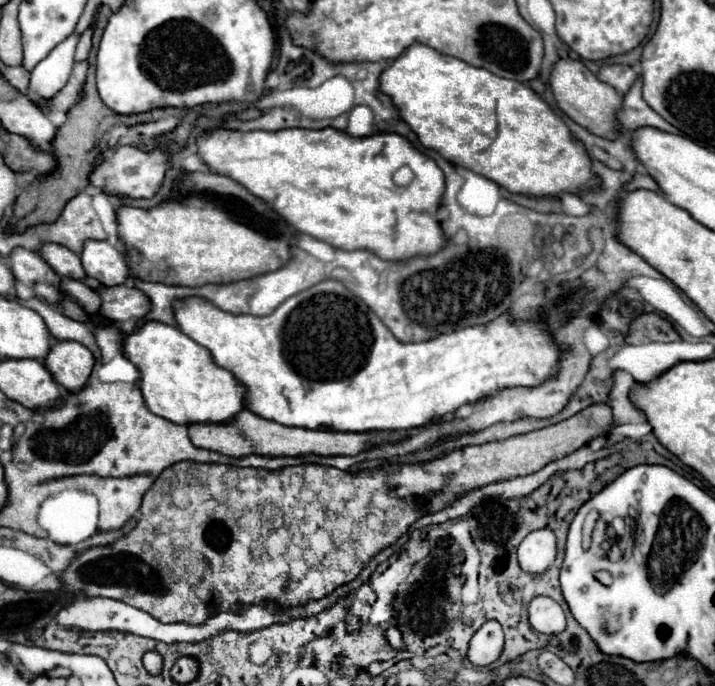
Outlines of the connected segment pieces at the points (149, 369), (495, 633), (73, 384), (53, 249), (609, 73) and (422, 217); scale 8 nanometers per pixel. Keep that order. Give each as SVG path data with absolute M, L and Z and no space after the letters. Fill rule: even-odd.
M148 321L124 339L122 349L142 373L138 385L148 409L154 415L160 415L176 425L194 425L204 421L224 425L246 407L246 389L236 381L236 377L218 367L208 349L192 341L178 327Z
M486 621L470 639L468 661L476 667L488 667L504 649L504 633L498 621Z
M56 341L44 365L52 373L56 383L76 393L88 383L94 367L94 357L90 349L76 341Z
M48 243L40 249L40 255L46 259L46 263L60 273L60 277L72 277L74 281L84 281L86 273L82 267L82 261L76 253L72 253L70 249L62 247L62 245L54 245Z
M602 65L598 79L612 85L618 93L624 95L634 85L638 75L634 73L632 67L626 67L626 65Z
M326 127L326 129L320 129L320 131L314 131L314 129L282 129L282 131L274 131L274 133L268 133L268 131L238 133L238 131L218 129L218 131L210 131L210 133L204 133L202 137L198 137L198 155L204 159L204 163L214 173L232 177L234 181L244 185L252 195L256 195L256 197L264 199L266 203L270 203L270 207L278 215L282 215L296 231L312 235L312 237L316 237L320 241L326 241L332 247L346 249L346 251L368 249L370 253L376 253L376 257L380 257L384 261L404 261L404 257L418 257L418 255L428 257L428 255L436 253L436 249L444 249L444 241L448 241L448 237L444 237L444 231L440 229L440 221L438 221L440 197L444 195L444 173L436 165L436 161L432 161L432 157L420 153L406 137L402 137L398 133L376 133L376 135L370 135L370 137L352 137L352 135L346 135L344 131L332 129L332 127ZM402 165L408 165L414 171L414 175L416 175L416 179L408 187L396 187L392 183L394 171L398 167L402 167Z

